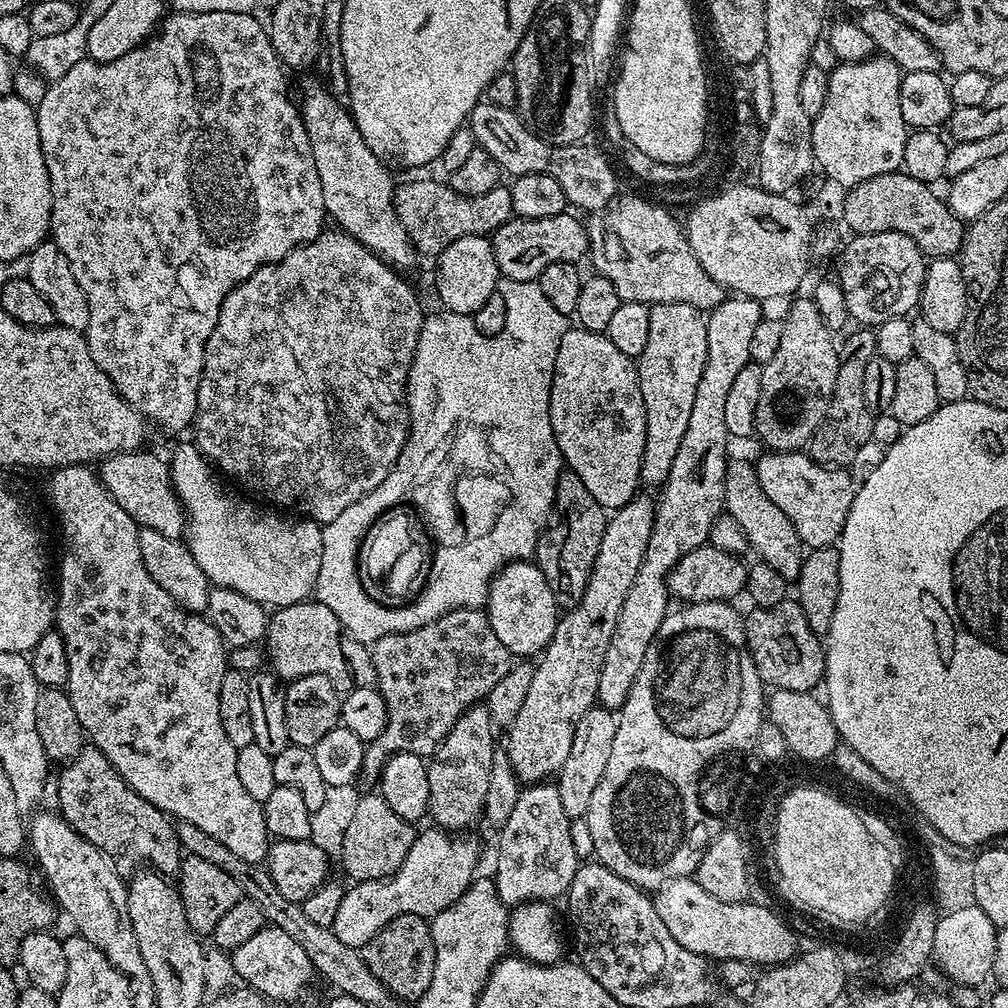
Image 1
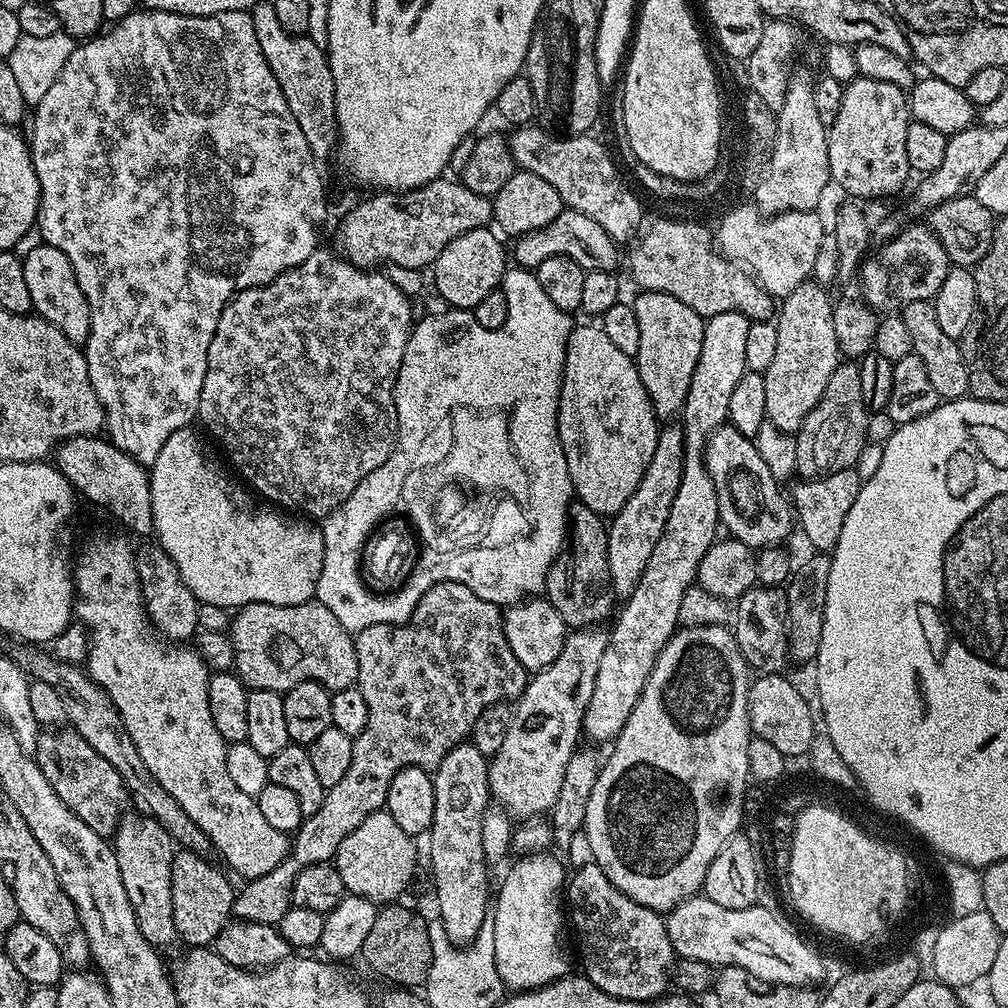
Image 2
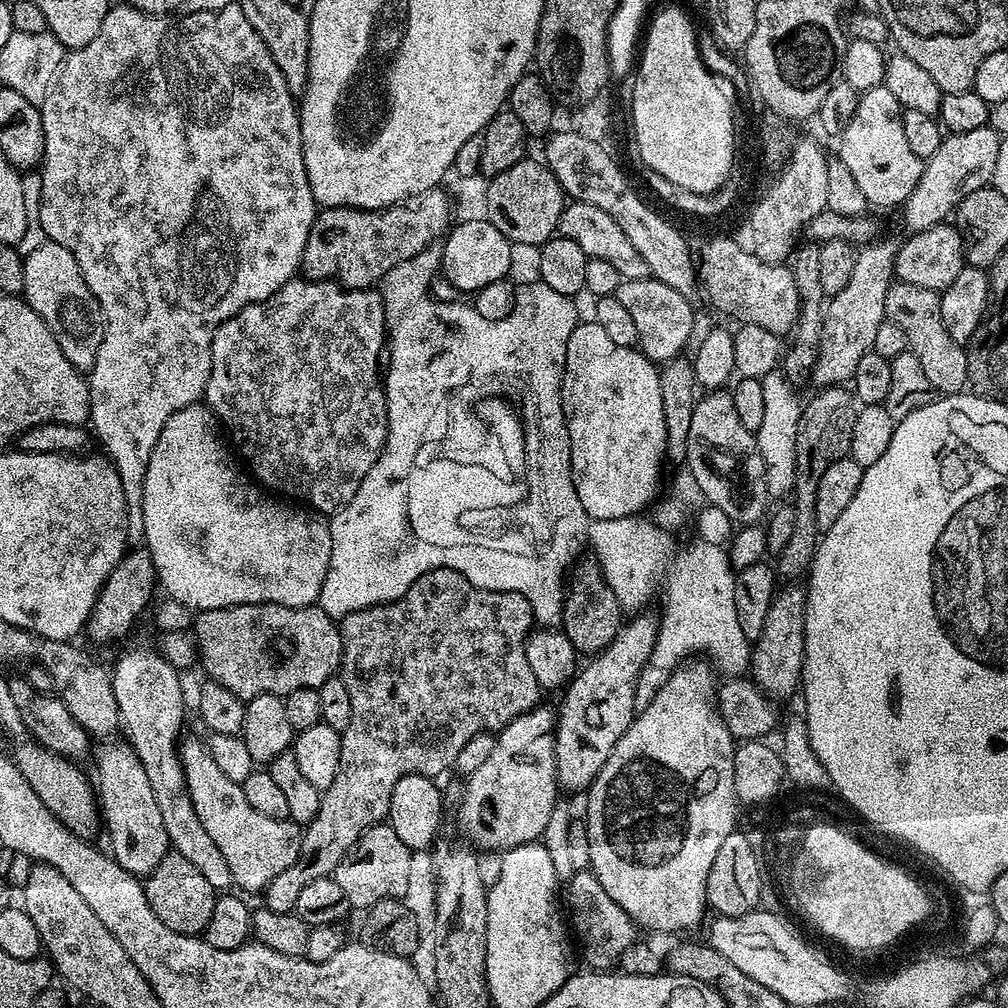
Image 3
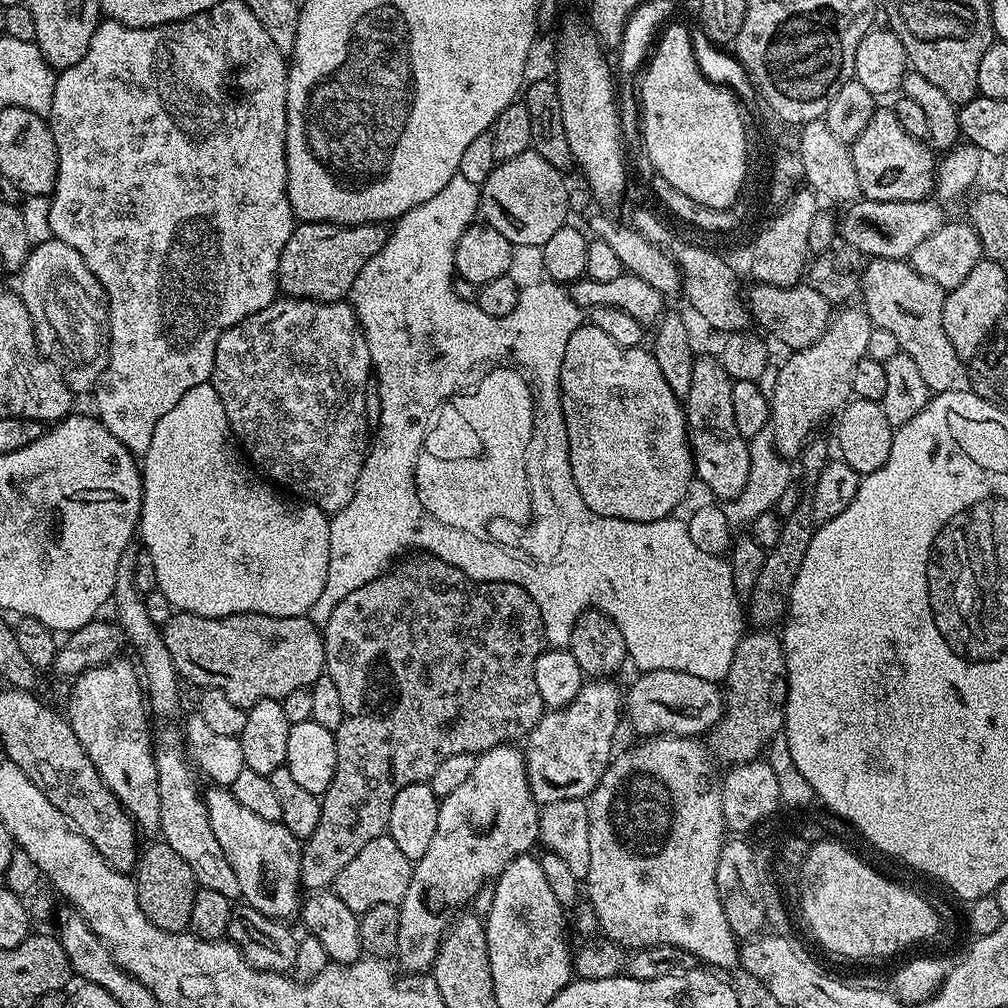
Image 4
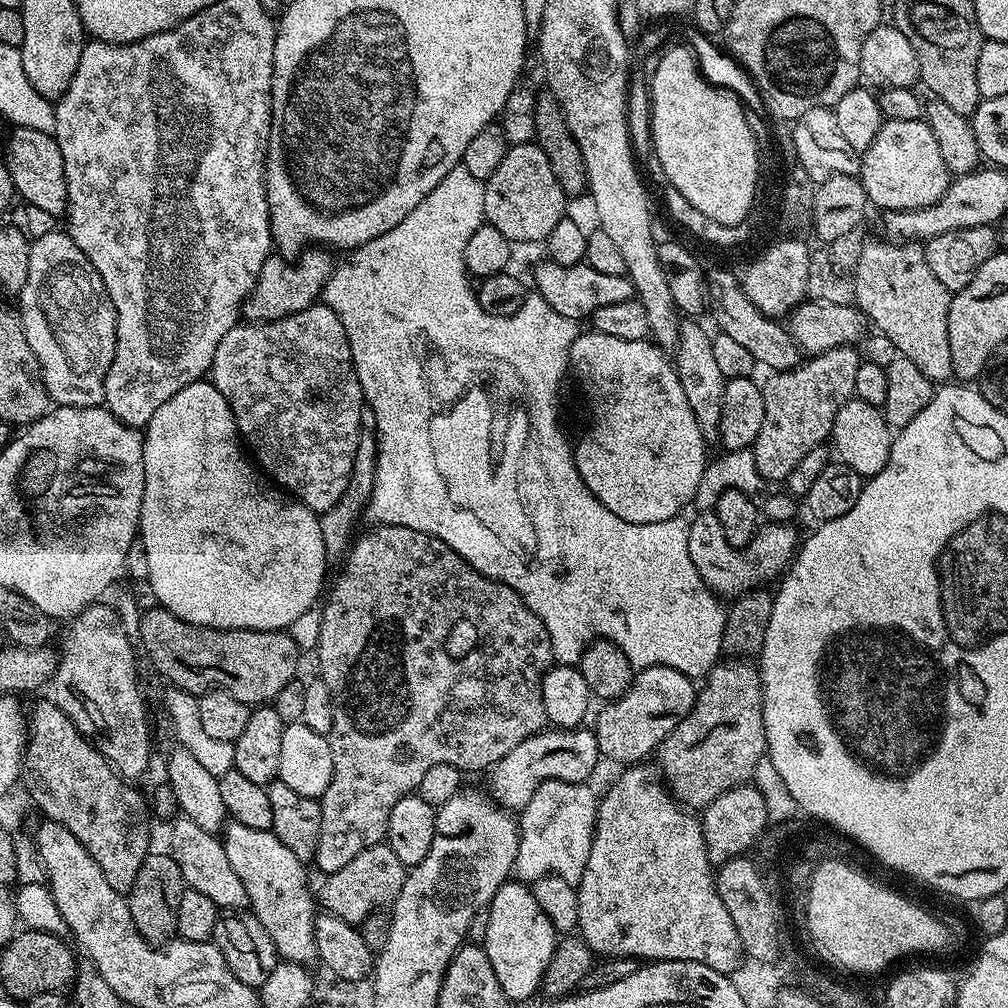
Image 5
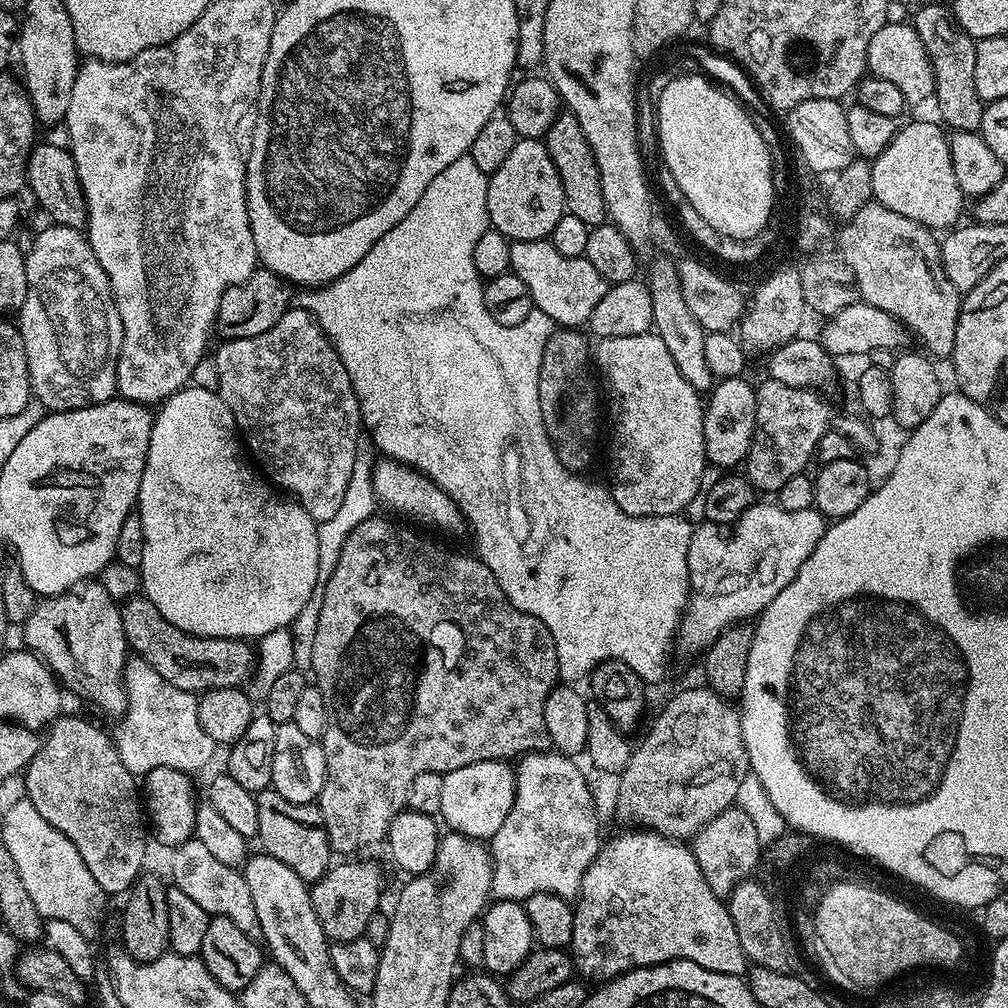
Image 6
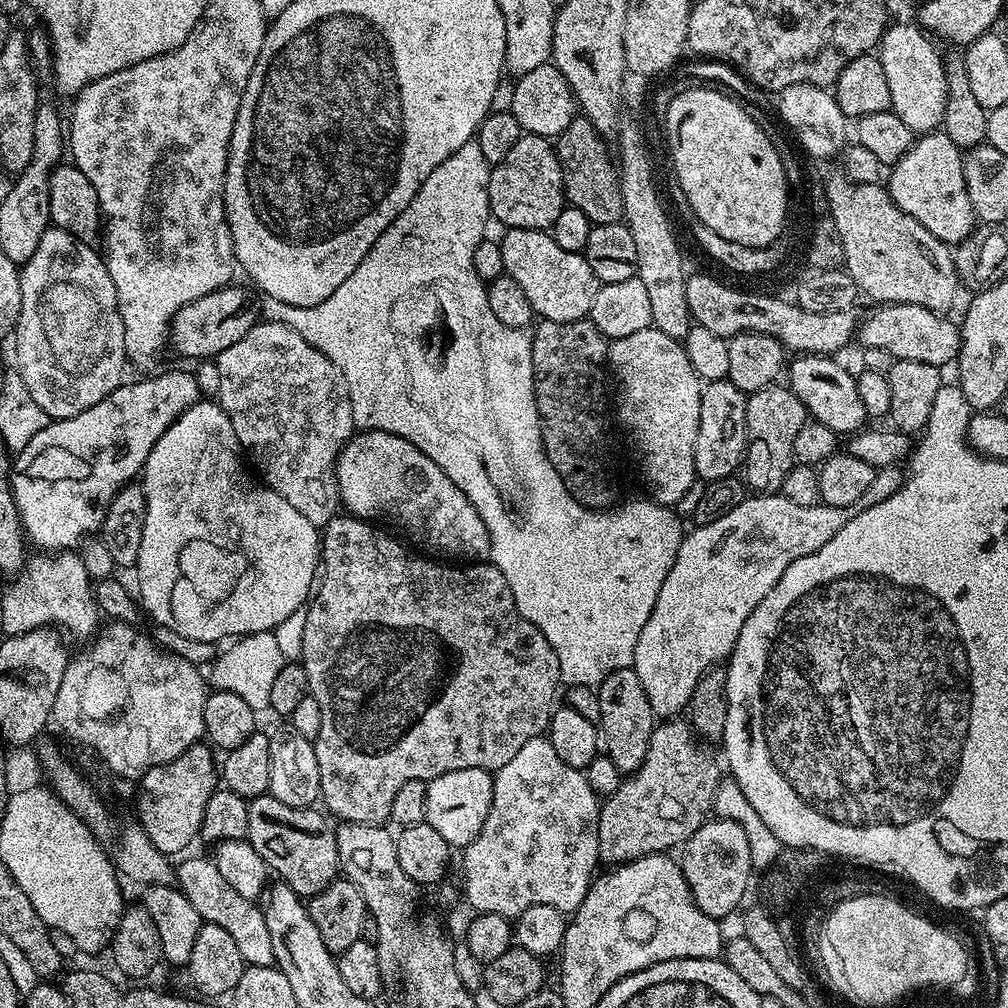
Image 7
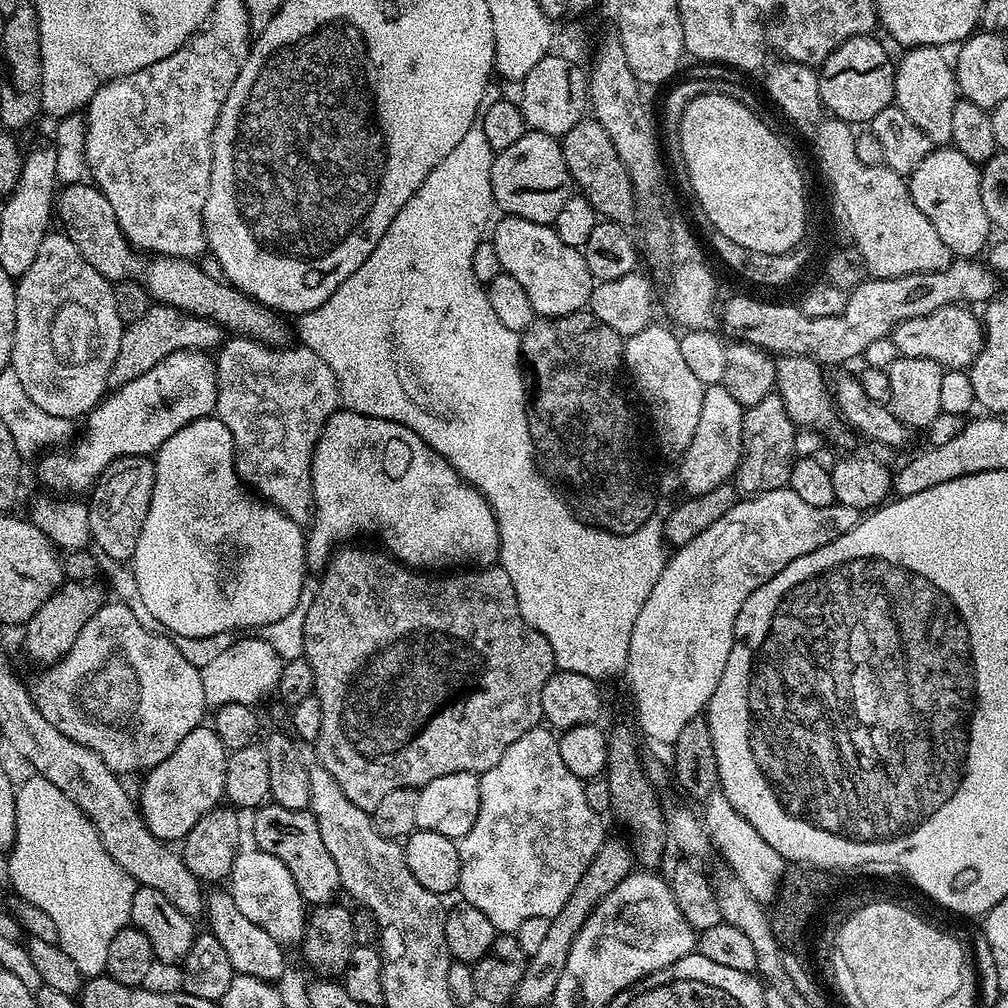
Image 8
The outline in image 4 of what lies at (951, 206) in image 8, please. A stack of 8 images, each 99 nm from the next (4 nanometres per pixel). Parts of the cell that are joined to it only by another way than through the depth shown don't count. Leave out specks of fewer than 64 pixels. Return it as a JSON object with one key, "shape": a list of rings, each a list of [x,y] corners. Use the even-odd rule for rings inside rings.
{"shape":[[[877,107],[866,130],[850,145],[858,186],[867,199],[882,202],[923,200],[933,191],[936,182],[937,157],[925,141],[916,140],[898,122],[895,111]]]}

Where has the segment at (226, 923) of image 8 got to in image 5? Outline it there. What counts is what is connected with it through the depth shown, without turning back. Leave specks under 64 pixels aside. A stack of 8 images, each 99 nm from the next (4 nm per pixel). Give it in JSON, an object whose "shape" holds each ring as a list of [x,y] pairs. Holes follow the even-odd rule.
{"shape":[[[185,818],[173,819],[172,848],[170,854],[178,862],[182,870],[182,878],[187,887],[198,890],[198,894],[206,894],[210,902],[214,902],[221,910],[244,910],[248,908],[246,886],[234,874],[234,866],[226,858],[224,841],[217,835],[207,833],[201,826]]]}

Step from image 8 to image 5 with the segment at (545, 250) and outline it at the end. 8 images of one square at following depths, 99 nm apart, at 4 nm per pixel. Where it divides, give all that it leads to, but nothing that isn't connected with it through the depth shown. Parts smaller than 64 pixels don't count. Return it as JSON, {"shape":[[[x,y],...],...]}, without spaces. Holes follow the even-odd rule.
{"shape":[[[545,259],[534,271],[535,291],[558,314],[577,322],[587,321],[602,306],[614,306],[614,302],[626,302],[633,299],[636,288],[628,281],[627,275],[601,274],[589,264],[562,266],[558,262]]]}

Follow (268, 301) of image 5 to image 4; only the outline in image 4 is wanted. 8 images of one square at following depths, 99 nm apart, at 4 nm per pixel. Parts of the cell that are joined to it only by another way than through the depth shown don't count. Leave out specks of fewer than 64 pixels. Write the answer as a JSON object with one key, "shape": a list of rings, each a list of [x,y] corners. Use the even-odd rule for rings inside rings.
{"shape":[[[311,222],[297,223],[296,229],[290,234],[290,242],[286,242],[286,246],[280,255],[278,262],[278,274],[276,275],[278,281],[278,288],[285,297],[294,300],[321,300],[322,302],[330,302],[331,300],[340,302],[351,293],[352,283],[354,278],[358,278],[358,274],[362,270],[362,266],[366,266],[366,262],[370,258],[374,258],[374,254],[378,254],[378,250],[382,250],[382,246],[388,241],[390,232],[384,224],[314,224]]]}

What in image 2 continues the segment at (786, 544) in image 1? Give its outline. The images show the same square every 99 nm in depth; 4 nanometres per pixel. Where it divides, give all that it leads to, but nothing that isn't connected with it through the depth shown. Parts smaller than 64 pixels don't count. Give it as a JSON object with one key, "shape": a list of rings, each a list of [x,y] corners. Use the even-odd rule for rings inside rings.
{"shape":[[[721,424],[714,434],[708,437],[704,447],[704,465],[714,482],[714,490],[718,494],[718,510],[720,511],[720,523],[726,529],[731,539],[742,542],[754,550],[762,548],[774,548],[785,543],[784,539],[794,532],[794,509],[789,497],[780,493],[781,485],[770,472],[770,468],[763,460],[762,454],[756,448],[753,437],[738,434],[738,430],[731,424]]]}

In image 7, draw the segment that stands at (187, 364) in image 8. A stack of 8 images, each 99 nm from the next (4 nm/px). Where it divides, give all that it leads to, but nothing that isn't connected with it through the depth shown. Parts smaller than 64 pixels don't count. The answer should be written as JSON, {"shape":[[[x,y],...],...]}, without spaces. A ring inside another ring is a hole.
{"shape":[[[164,372],[161,376],[156,376],[153,380],[136,380],[133,384],[129,382],[121,383],[106,398],[102,398],[102,402],[98,402],[98,406],[90,406],[90,410],[82,410],[82,414],[74,414],[65,420],[52,420],[42,430],[38,430],[38,434],[34,434],[34,438],[30,438],[30,442],[26,442],[26,446],[19,449],[15,453],[12,462],[12,497],[18,506],[18,514],[20,515],[20,527],[27,539],[37,544],[40,550],[72,550],[77,547],[85,538],[91,537],[93,534],[99,533],[100,527],[104,524],[104,512],[108,509],[108,503],[120,493],[121,488],[125,484],[135,481],[137,477],[144,471],[144,463],[150,454],[150,450],[154,450],[154,446],[158,442],[158,438],[162,438],[162,434],[166,434],[166,430],[177,420],[178,417],[187,408],[194,406],[202,396],[200,393],[200,384],[188,372]]]}

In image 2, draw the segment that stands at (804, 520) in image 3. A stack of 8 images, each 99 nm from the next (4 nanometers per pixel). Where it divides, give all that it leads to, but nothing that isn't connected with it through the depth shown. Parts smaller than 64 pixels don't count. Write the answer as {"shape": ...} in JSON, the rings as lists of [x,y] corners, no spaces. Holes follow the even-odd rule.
{"shape":[[[841,362],[830,374],[830,382],[814,410],[806,414],[802,426],[794,433],[796,472],[804,478],[829,476],[838,470],[856,468],[856,452],[864,448],[869,439],[870,409],[862,398],[862,374],[856,362]]]}

